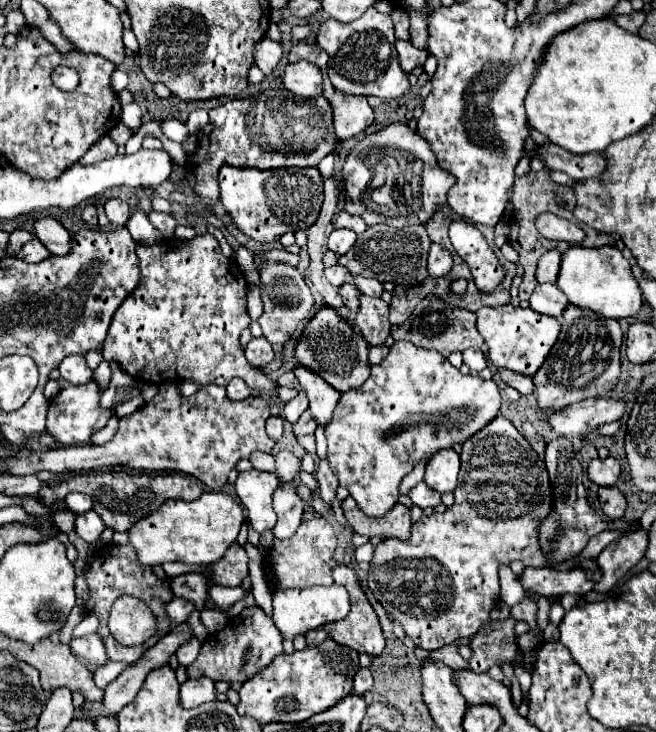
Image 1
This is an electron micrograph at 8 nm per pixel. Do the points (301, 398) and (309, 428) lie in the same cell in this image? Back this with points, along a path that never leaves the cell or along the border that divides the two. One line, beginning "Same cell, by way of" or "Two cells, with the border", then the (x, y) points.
Two cells, with the border (293, 424), (297, 422), (297, 420), (301, 417), (301, 414), (305, 412), (305, 410), (309, 409)

